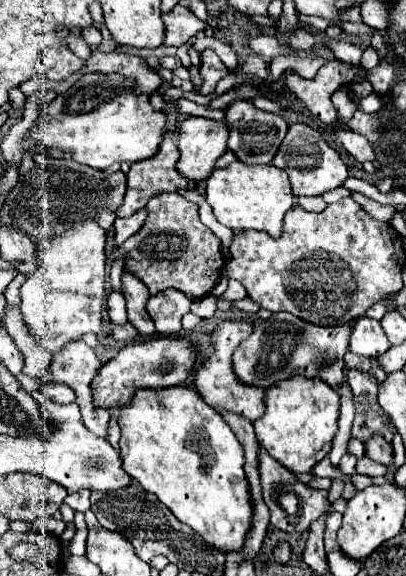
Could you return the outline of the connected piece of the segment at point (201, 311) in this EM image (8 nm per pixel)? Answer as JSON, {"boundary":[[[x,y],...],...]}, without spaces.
{"boundary":[[[207,295],[196,301],[193,301],[190,306],[190,311],[200,318],[210,318],[217,311],[218,297]]]}

